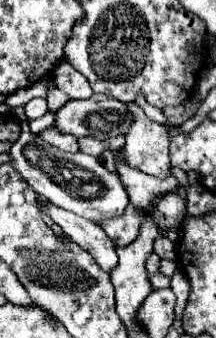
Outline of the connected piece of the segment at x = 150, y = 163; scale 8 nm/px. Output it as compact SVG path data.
M128 105L134 115L130 129L126 131L124 155L128 165L164 179L170 175L170 159L168 159L168 129L150 121L144 111L136 105Z

